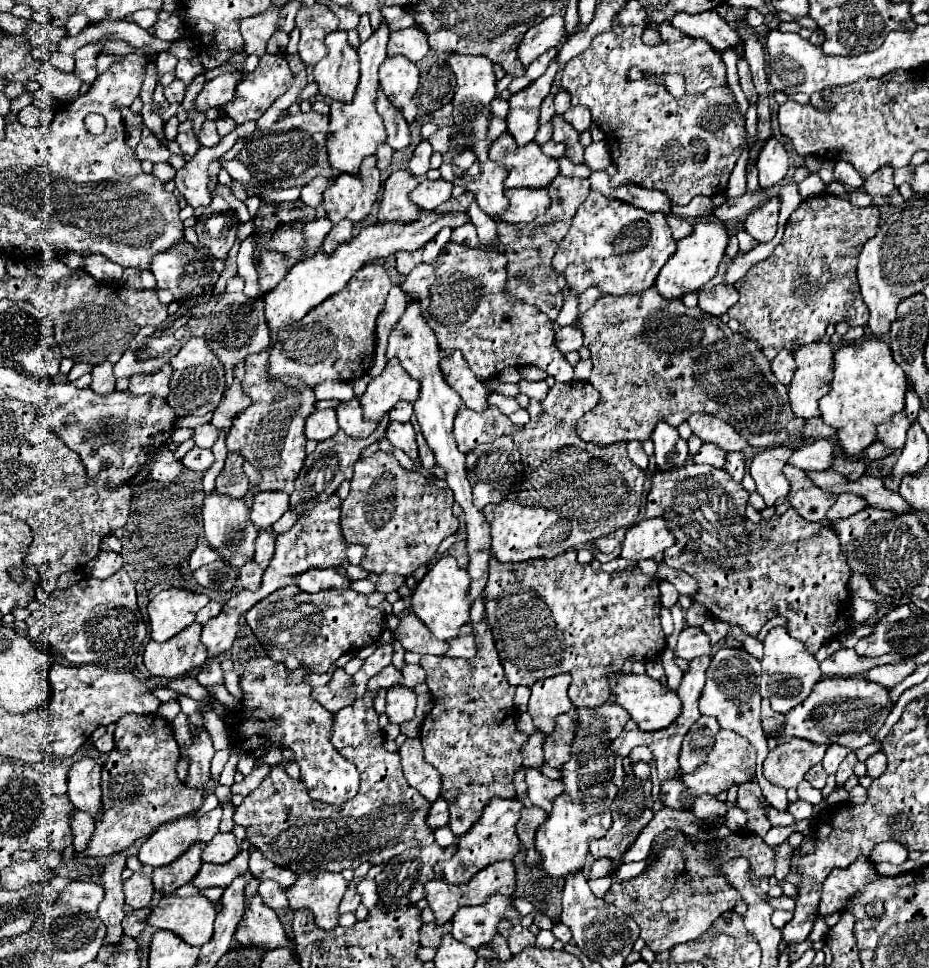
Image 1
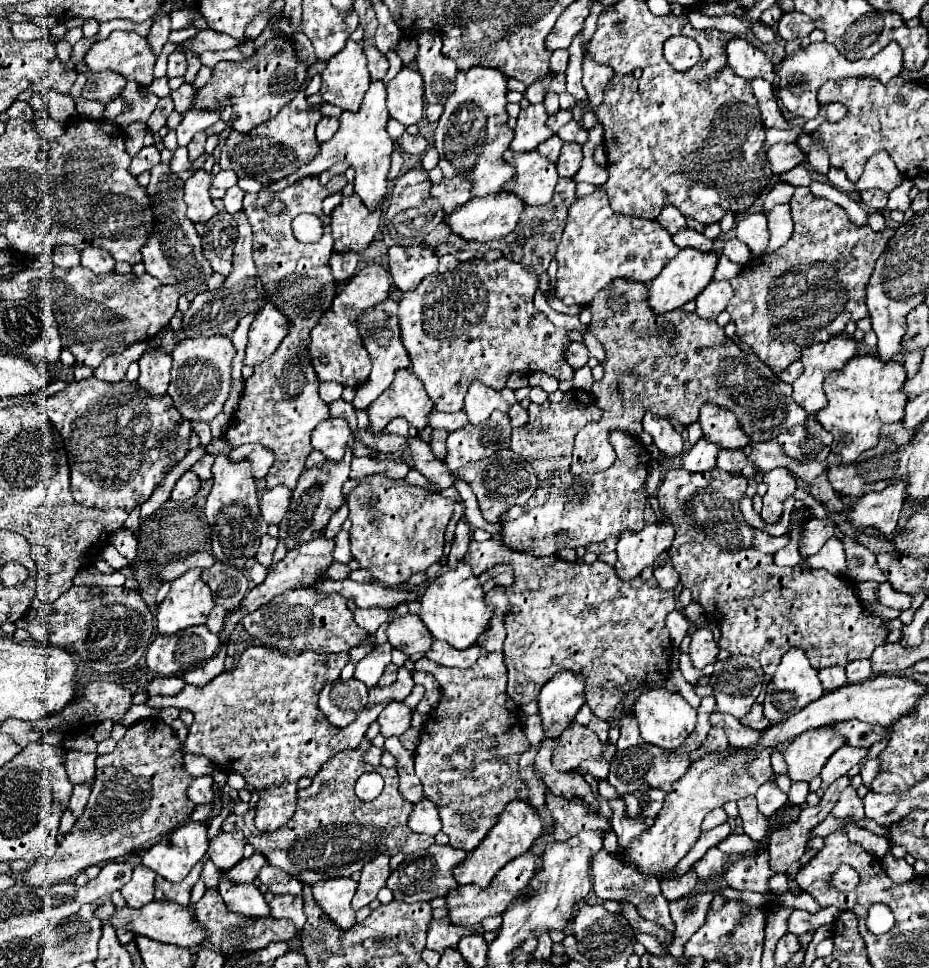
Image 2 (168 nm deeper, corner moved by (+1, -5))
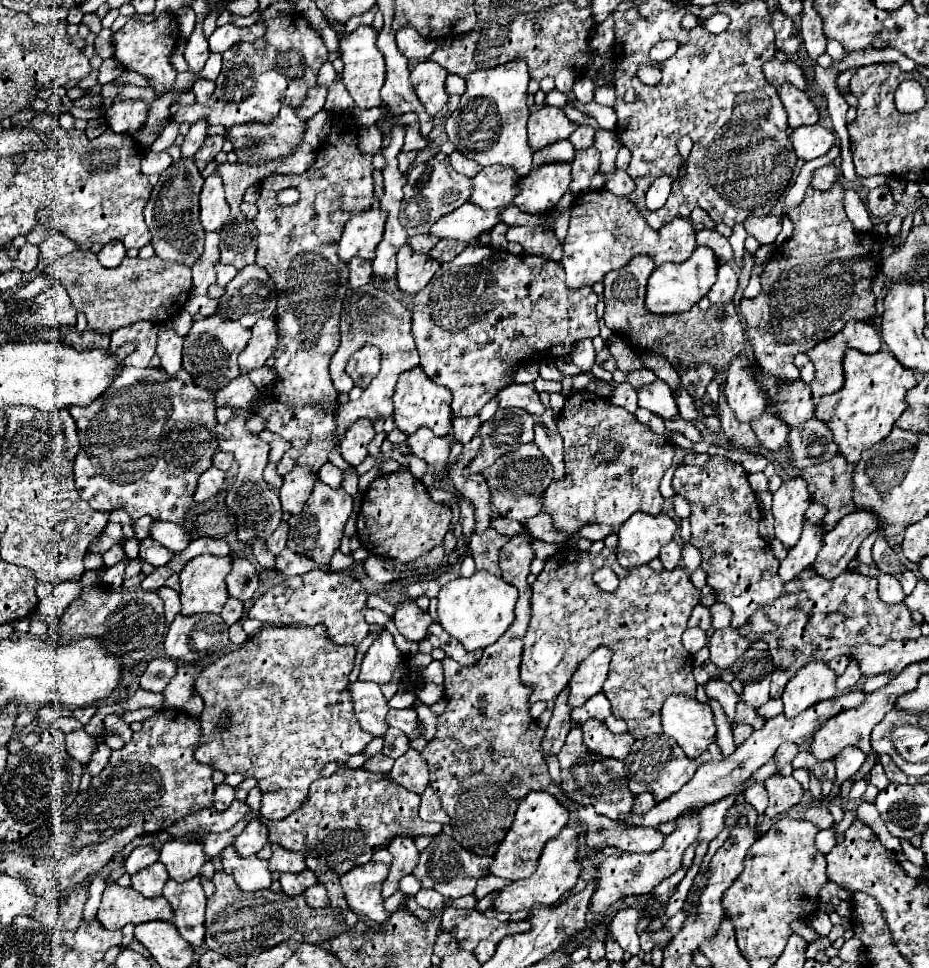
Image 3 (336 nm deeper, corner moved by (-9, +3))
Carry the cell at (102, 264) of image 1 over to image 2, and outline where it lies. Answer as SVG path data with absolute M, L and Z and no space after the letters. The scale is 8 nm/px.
M88 247L80 255L82 255L82 265L88 267L94 275L114 271L114 259L112 259L112 255L106 249Z

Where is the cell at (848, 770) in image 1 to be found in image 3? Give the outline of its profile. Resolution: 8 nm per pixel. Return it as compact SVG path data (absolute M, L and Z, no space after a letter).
M816 803L812 805L808 811L806 811L806 819L812 821L816 827L820 829L830 829L834 825L832 821L832 813L828 811L828 807L824 807L822 803Z

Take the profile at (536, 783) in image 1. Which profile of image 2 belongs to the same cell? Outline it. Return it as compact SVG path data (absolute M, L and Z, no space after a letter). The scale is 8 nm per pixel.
M554 797L548 803L548 811L554 817L554 839L556 841L568 841L570 837L578 835L582 829L594 829L608 833L610 823L604 817L598 817L584 801L562 801L560 797Z

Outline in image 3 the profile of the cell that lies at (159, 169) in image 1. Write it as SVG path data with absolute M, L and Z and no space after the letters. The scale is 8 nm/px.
M180 159L172 163L158 179L152 189L152 197L144 209L146 225L152 233L152 247L160 259L184 261L184 265L194 267L194 263L204 253L204 229L200 229L200 207L198 195L202 189L202 175L194 161Z

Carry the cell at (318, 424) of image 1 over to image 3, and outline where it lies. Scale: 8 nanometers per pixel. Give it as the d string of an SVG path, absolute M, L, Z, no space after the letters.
M360 419L360 421L354 421L342 435L338 447L342 451L342 457L350 463L350 465L358 465L366 455L366 447L368 443L372 441L374 437L374 429L372 429L372 423L368 419Z

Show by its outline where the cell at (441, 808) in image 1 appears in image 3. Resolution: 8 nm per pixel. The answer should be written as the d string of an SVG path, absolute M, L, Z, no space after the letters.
M426 787L426 791L420 797L422 797L420 819L424 819L424 821L436 821L436 823L446 825L448 823L448 815L442 811L440 801L438 801L436 793L432 791L432 787Z

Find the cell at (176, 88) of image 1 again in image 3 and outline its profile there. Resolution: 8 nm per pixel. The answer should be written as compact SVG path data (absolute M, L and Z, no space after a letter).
M196 79L192 87L192 93L196 95L196 103L206 103L212 91L214 91L214 81L208 81L208 79Z

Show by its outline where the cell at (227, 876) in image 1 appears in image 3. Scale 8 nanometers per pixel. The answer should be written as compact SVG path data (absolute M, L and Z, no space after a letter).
M276 843L270 845L272 847L272 857L268 859L268 867L270 871L290 871L290 873L300 873L302 869L306 869L304 857L302 853L292 853Z

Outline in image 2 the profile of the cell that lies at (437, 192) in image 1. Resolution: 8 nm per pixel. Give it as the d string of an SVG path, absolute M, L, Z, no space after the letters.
M454 177L454 179L446 179L440 185L432 187L434 197L444 205L446 215L450 215L454 209L462 207L466 201L472 199L472 183L468 179L462 177Z

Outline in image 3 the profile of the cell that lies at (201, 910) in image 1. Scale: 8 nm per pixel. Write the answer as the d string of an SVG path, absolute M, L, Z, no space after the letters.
M108 883L96 917L106 929L120 929L126 923L134 925L148 921L172 923L172 907L168 905L164 895L146 899L132 887L120 887L116 883Z

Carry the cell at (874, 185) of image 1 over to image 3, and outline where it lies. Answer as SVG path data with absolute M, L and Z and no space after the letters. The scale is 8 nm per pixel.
M882 185L882 187L876 187L876 189L872 189L868 193L866 205L868 205L868 211L874 217L884 217L884 215L888 215L896 207L896 201L894 201L890 189L886 185Z

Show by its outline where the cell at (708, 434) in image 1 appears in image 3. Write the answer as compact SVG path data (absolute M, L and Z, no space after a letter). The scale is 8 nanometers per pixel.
M736 357L726 373L728 375L724 385L724 397L728 401L728 407L734 411L736 419L740 423L758 419L766 411L766 399L764 391L756 385L752 377L750 359Z

